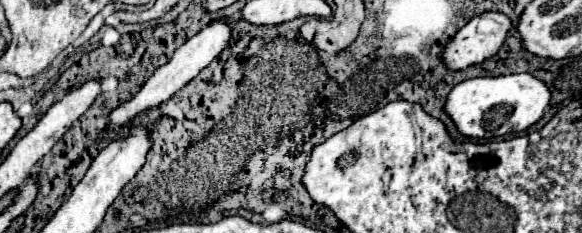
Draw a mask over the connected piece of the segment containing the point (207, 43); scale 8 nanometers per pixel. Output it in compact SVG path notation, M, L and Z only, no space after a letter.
M224 19L212 21L212 23L210 23L206 29L202 29L198 35L190 37L190 39L174 53L174 57L172 57L166 65L162 65L162 67L158 67L158 69L154 71L154 75L152 75L152 77L146 81L146 85L132 97L132 101L122 103L118 109L114 109L114 111L110 113L108 127L124 127L124 125L130 125L132 119L134 119L138 113L142 113L142 111L146 111L146 109L150 109L150 107L158 107L160 103L168 101L176 91L180 91L188 81L192 81L192 79L198 75L200 69L208 67L208 65L214 61L214 57L220 55L220 51L228 45L228 39L230 39L230 25L228 25L228 21L224 21Z

